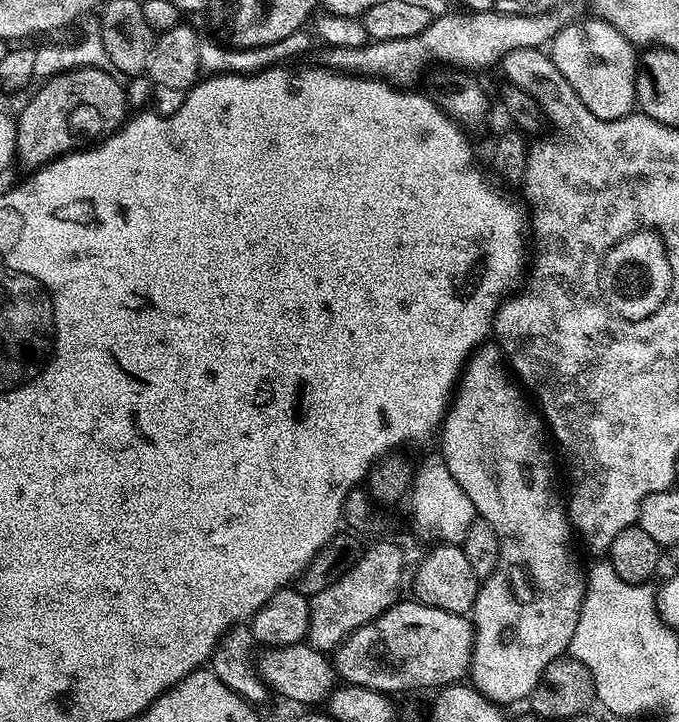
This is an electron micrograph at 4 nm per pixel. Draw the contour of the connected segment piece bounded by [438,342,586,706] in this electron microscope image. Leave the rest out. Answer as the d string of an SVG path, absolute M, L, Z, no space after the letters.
M485 342L473 351L462 369L458 387L455 389L450 401L450 407L438 432L438 437L440 436L440 448L438 448L438 452L439 455L444 457L444 465L450 470L454 482L458 482L458 486L462 486L462 490L466 490L470 502L476 508L477 517L490 522L490 526L494 526L494 534L498 534L498 538L500 539L500 560L496 564L496 569L481 583L480 592L476 595L476 601L470 613L470 619L474 629L470 680L486 699L501 706L512 704L515 700L527 701L531 697L533 690L538 686L538 682L542 678L546 666L550 666L550 662L560 659L561 656L565 655L571 649L574 630L578 626L578 618L584 605L584 594L586 591L586 572L583 567L580 569L580 560L576 557L575 550L572 549L574 529L572 527L572 521L568 516L566 500L563 495L559 496L556 493L556 472L552 469L552 456L548 453L549 437L546 435L546 421L543 415L534 407L533 401L522 391L521 385L516 382L511 384L508 381L510 372L505 367L505 364L506 357L500 351L499 344L495 342Z

